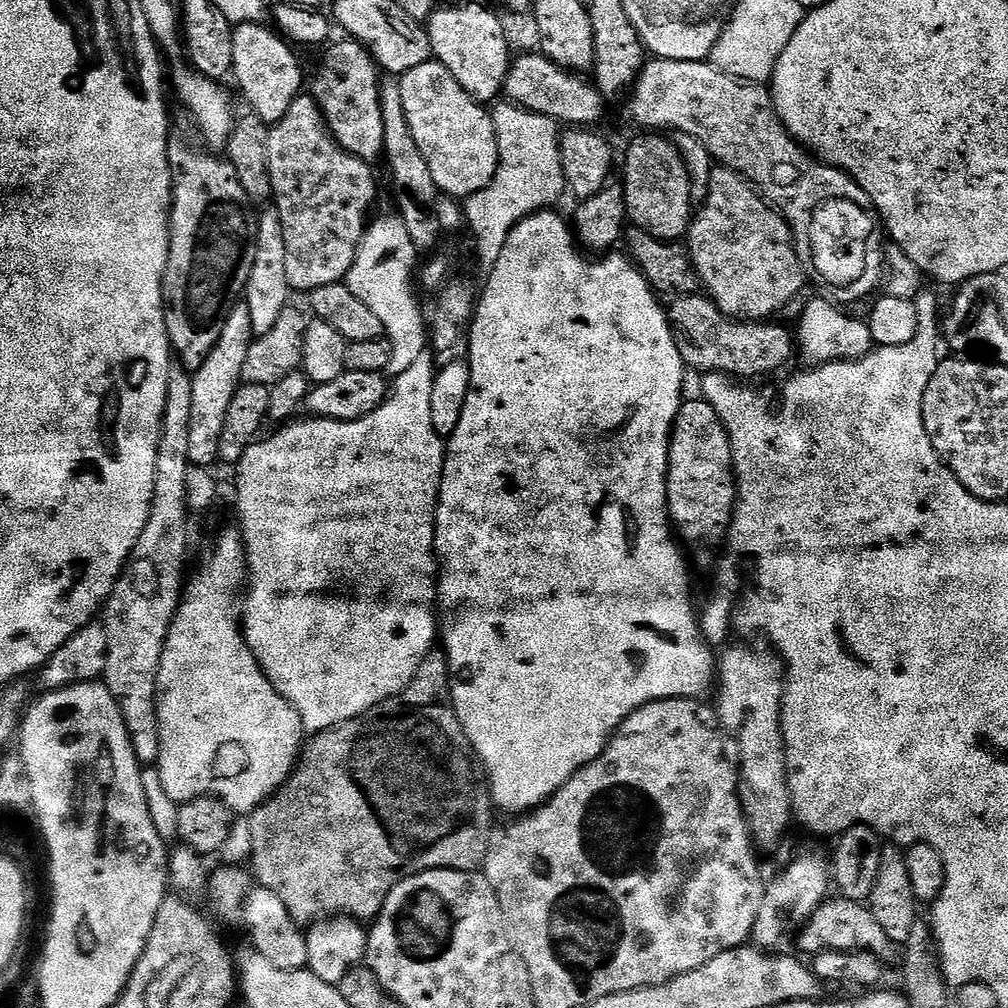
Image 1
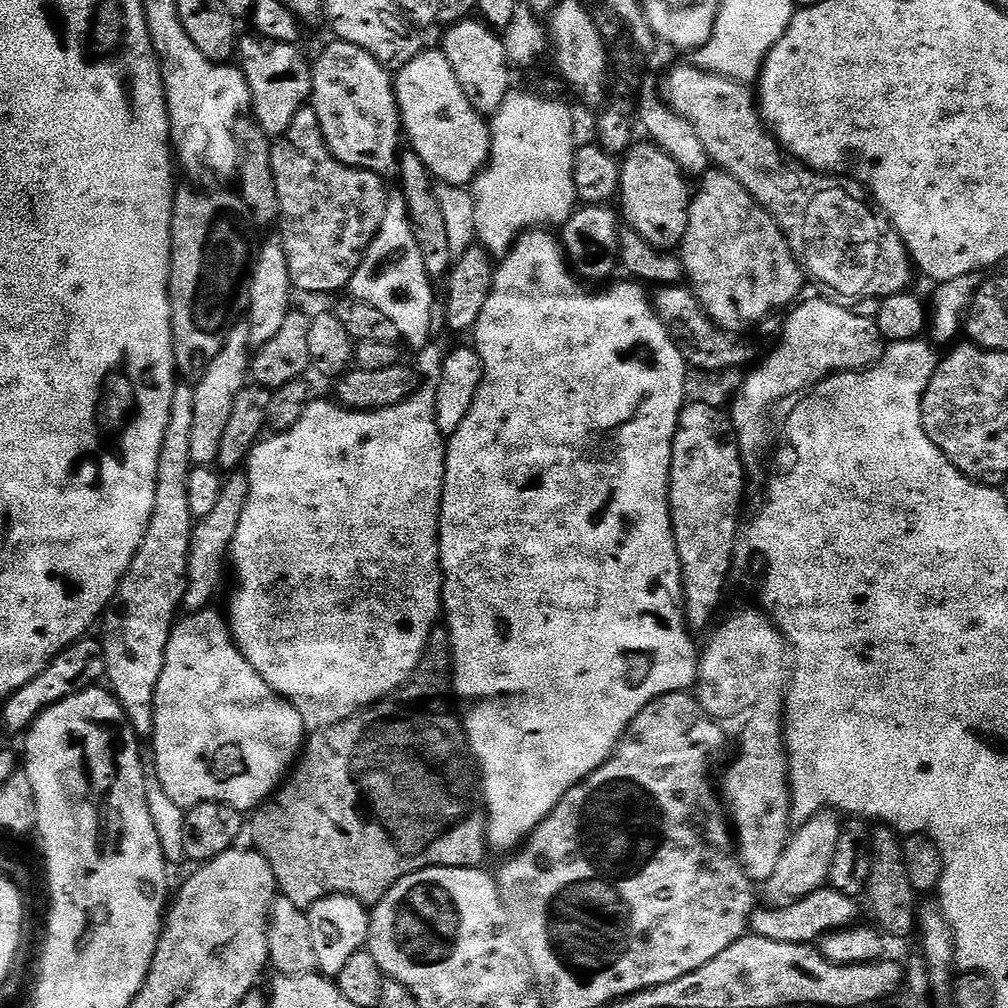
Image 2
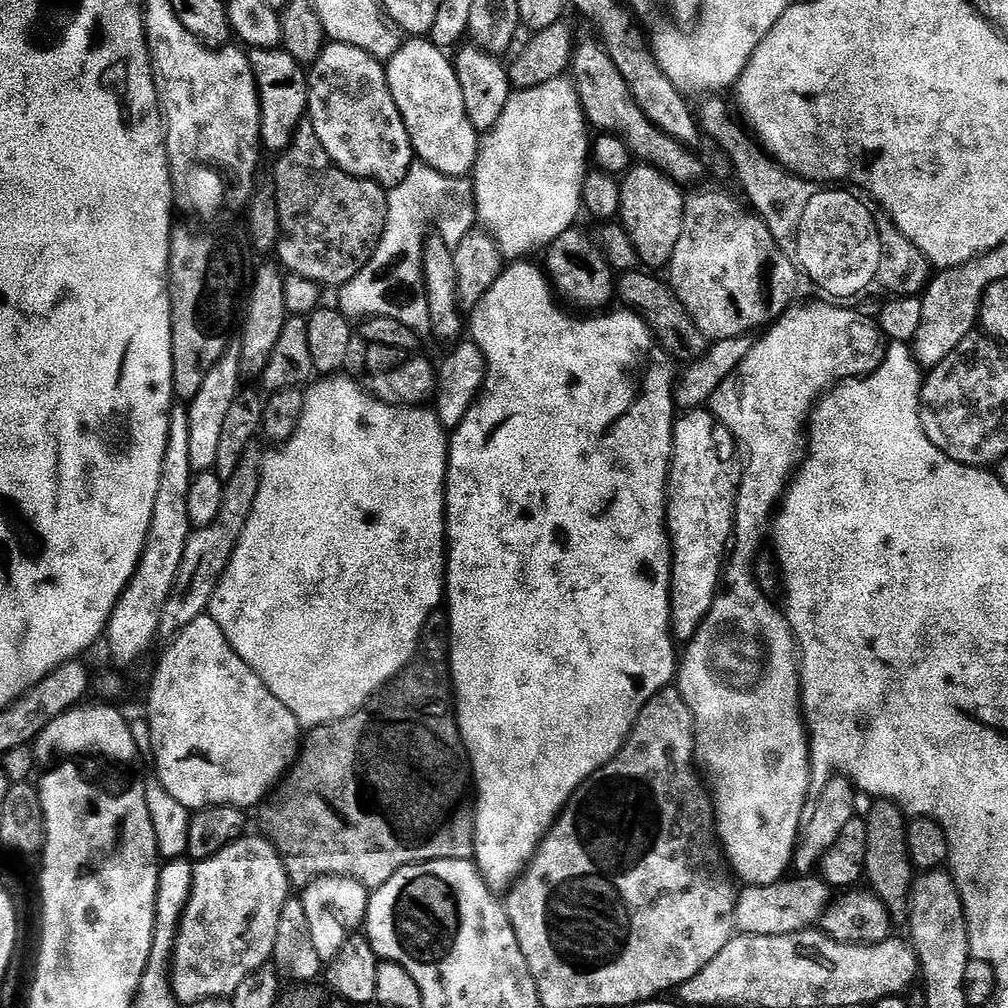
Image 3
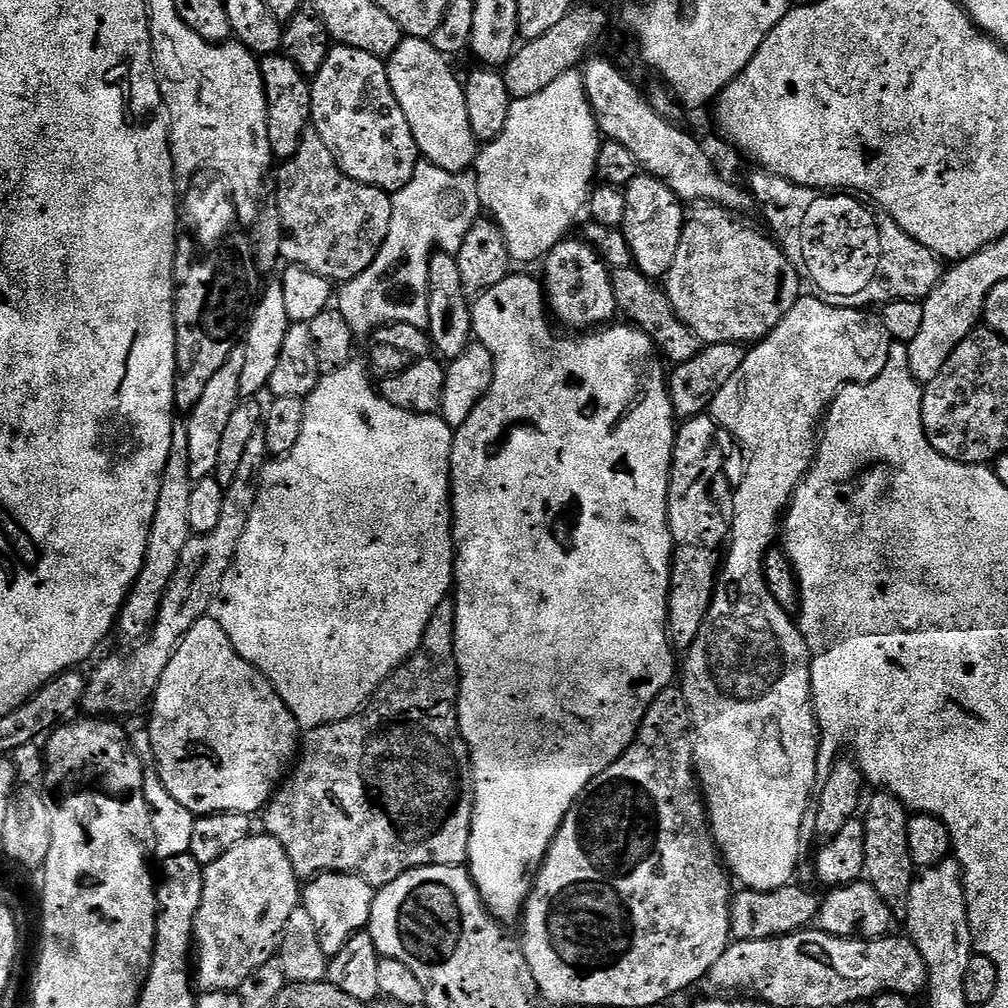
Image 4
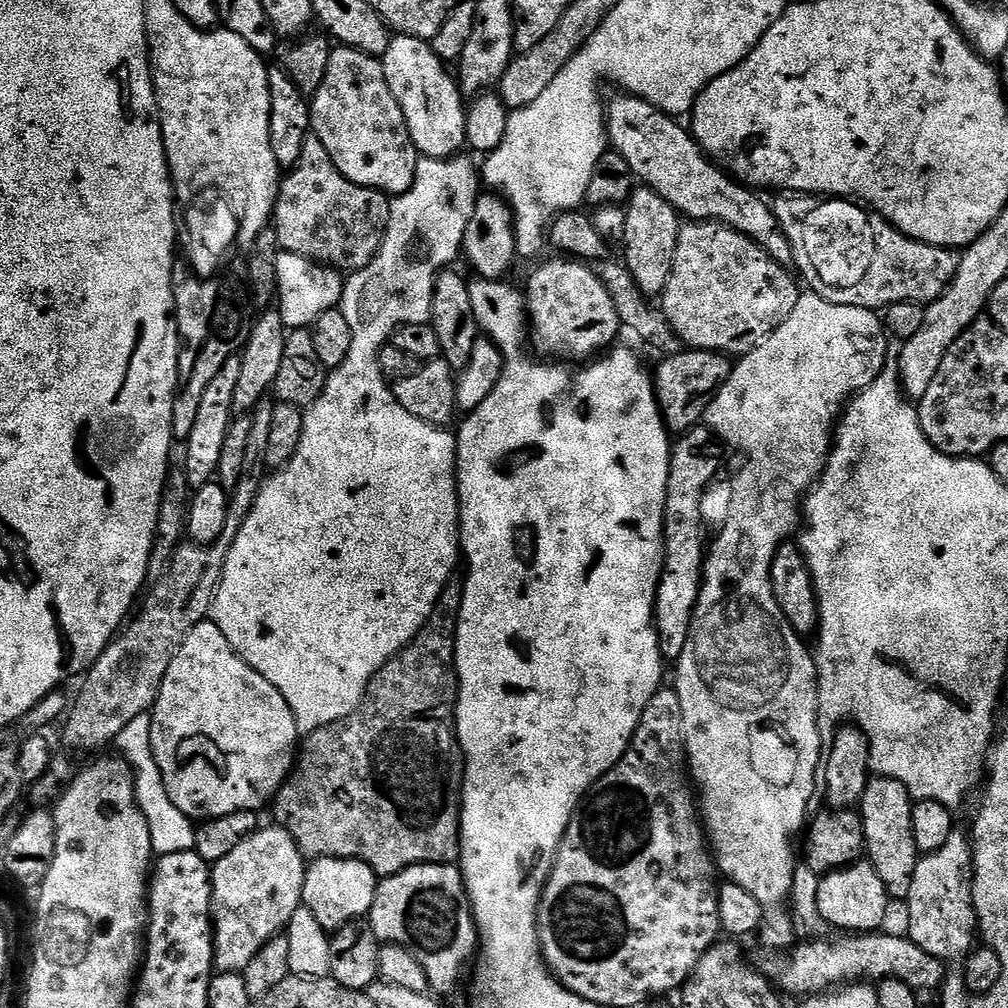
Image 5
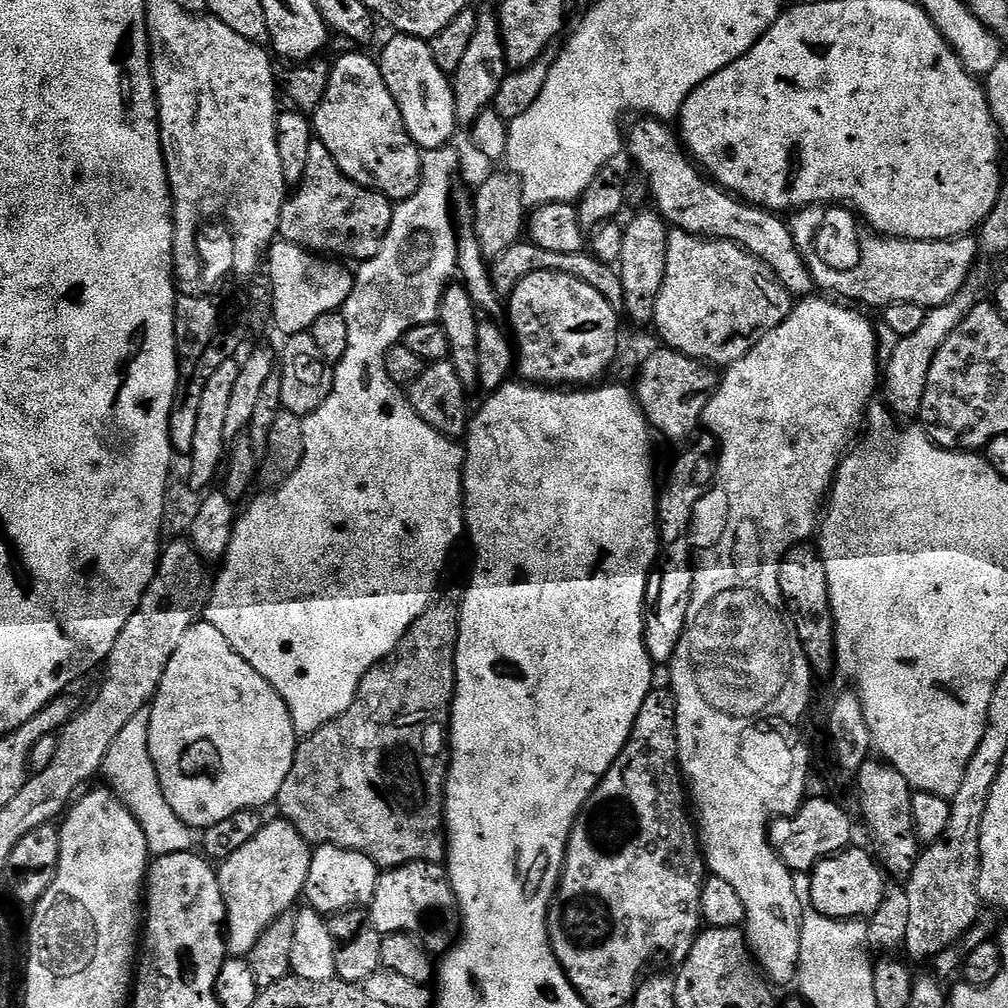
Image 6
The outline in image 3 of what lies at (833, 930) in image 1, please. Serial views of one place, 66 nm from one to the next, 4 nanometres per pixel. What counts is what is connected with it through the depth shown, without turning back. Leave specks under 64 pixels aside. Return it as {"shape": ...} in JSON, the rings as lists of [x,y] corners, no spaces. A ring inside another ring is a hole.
{"shape":[[[820,878],[785,879],[778,884],[754,884],[739,889],[736,930],[745,936],[777,936],[815,929],[833,903],[833,889]]]}

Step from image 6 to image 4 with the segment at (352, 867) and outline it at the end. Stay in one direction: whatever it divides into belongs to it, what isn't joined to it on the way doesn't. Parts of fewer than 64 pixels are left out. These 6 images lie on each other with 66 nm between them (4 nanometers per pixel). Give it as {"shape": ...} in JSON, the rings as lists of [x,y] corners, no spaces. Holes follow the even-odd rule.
{"shape":[[[321,872],[303,885],[302,906],[314,921],[314,930],[318,930],[322,950],[328,957],[338,954],[338,950],[342,950],[342,946],[346,946],[356,932],[367,929],[373,899],[373,888],[361,876],[354,876],[350,872]]]}

